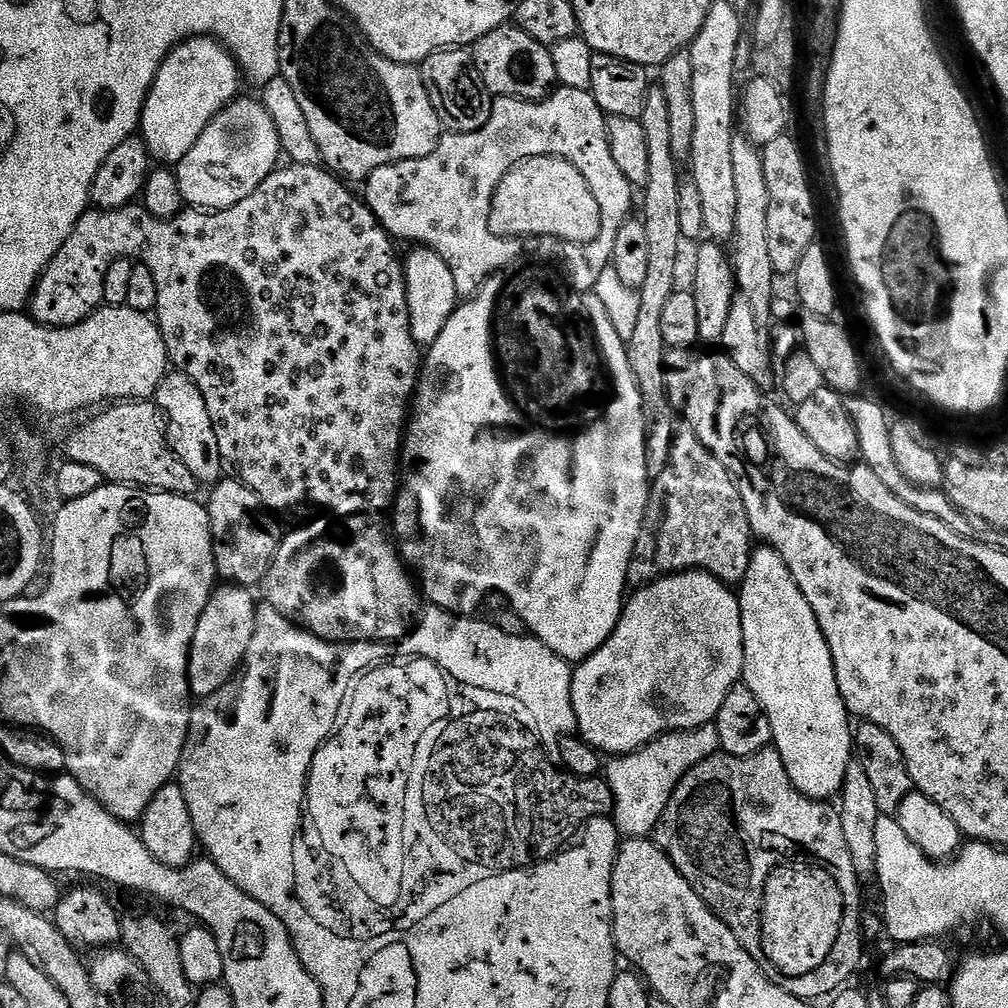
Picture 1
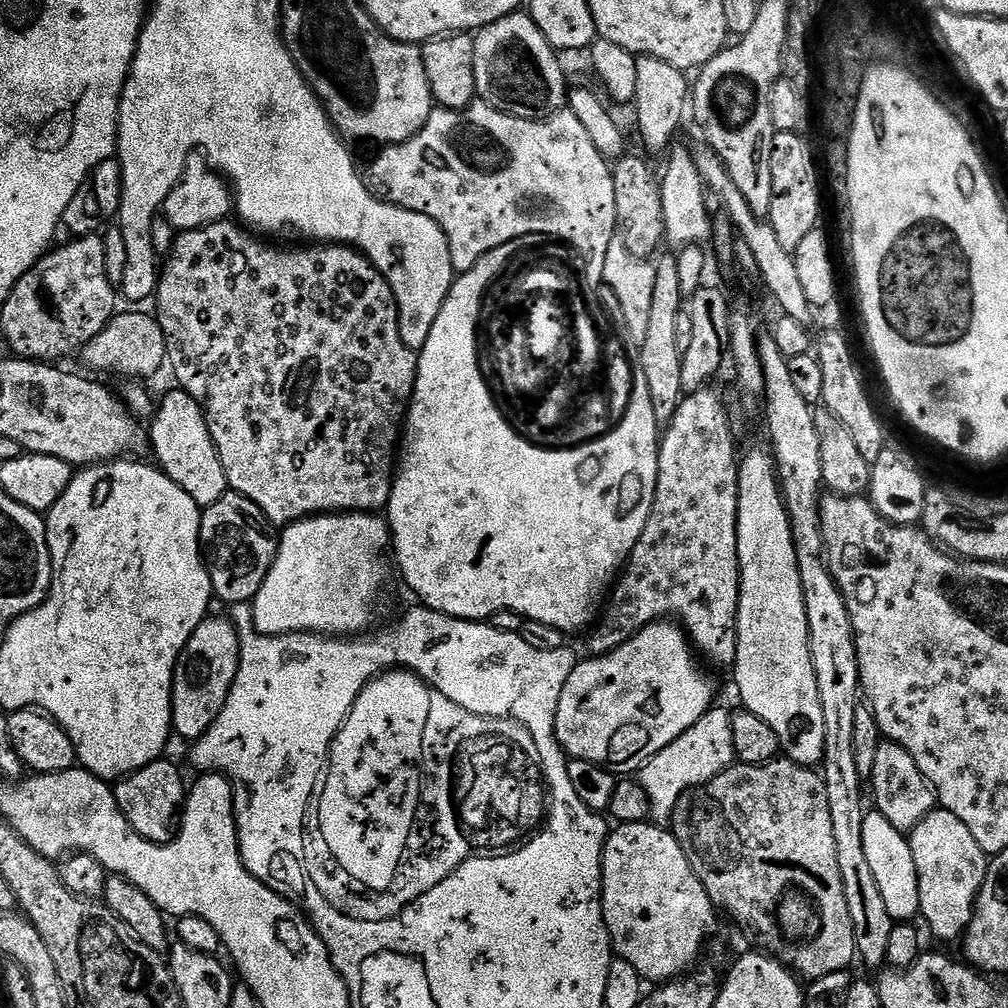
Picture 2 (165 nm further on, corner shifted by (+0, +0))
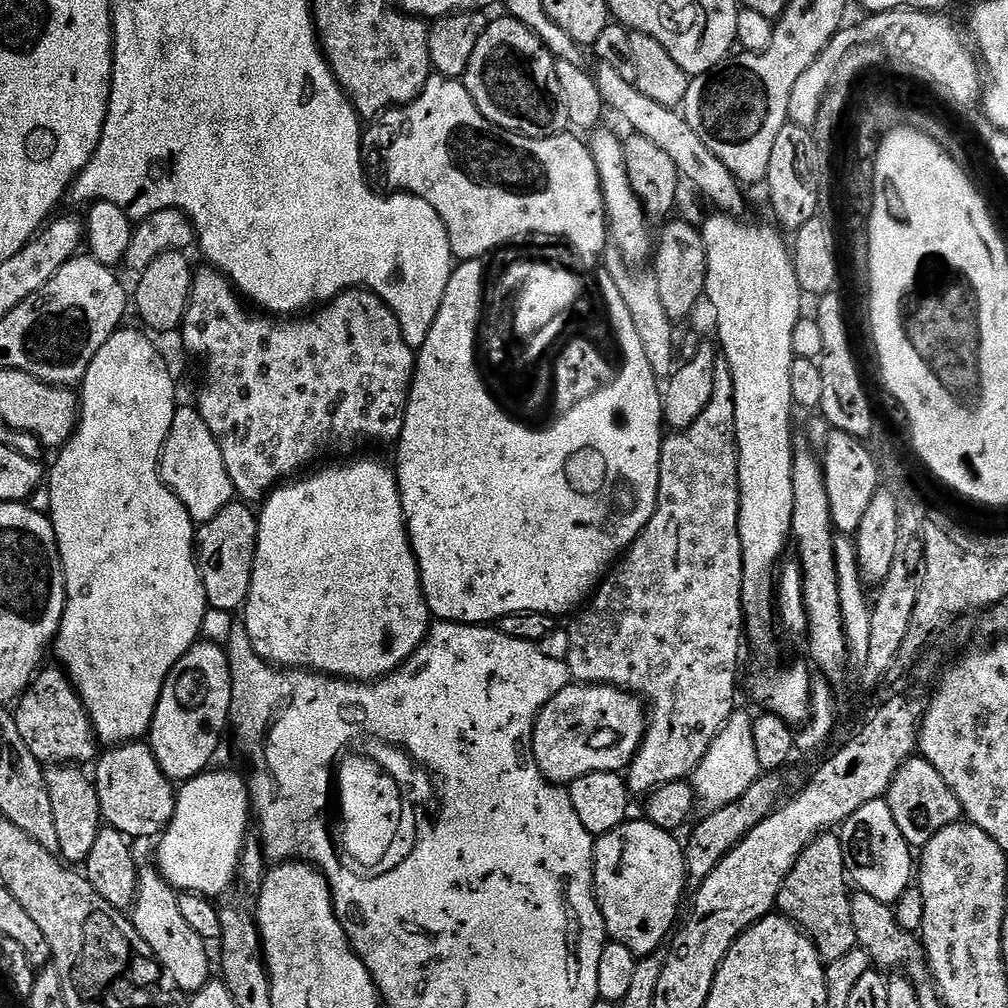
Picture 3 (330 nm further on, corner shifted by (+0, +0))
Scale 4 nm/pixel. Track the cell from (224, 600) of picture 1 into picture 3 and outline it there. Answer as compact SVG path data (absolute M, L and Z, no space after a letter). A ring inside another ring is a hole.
M197 642L187 654L170 670L164 683L162 694L158 698L158 706L154 710L154 718L150 729L152 753L158 758L158 766L173 782L192 780L209 767L208 764L216 756L220 748L220 739L230 728L232 715L232 675L227 651L216 644Z

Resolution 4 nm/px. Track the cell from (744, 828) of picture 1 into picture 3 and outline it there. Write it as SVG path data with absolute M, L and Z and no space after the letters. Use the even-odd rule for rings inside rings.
M829 830L805 846L794 870L790 870L780 891L778 912L804 929L816 941L821 960L831 962L858 947L854 918L850 918L851 901L850 881L844 871L842 842L835 831Z

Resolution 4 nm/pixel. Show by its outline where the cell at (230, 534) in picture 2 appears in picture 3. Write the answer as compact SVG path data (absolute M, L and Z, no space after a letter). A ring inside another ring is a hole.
M233 502L218 510L210 522L199 525L196 528L196 562L200 566L200 577L206 590L209 609L220 612L239 613L248 602L250 594L250 582L252 571L256 561L256 539L258 538L258 526L260 525L257 513L251 512L249 505L244 502Z

